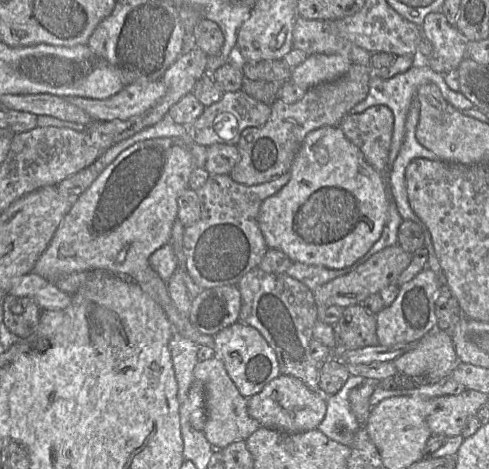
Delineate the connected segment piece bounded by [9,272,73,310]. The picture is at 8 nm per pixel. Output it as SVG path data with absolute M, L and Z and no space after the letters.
M34 272L22 276L10 289L9 294L28 297L42 310L62 310L72 303L72 295L58 289L50 280Z

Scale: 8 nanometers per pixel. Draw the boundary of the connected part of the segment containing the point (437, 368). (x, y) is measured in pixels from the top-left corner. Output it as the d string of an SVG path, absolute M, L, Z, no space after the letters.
M434 329L421 338L413 350L393 361L398 373L423 377L431 383L443 382L456 365L458 357L449 331Z

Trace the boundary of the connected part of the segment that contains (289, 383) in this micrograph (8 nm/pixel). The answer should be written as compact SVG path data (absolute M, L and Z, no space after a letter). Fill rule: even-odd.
M280 374L259 393L247 399L247 409L260 426L286 433L300 433L318 428L325 417L326 397L309 389L300 379Z

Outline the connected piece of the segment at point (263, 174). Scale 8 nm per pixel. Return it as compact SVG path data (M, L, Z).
M352 63L343 76L308 89L298 102L286 104L279 98L276 99L270 106L270 117L263 126L247 128L240 134L235 145L239 161L228 174L230 178L240 185L254 186L270 182L289 172L306 135L322 127L338 126L367 97L373 74L371 66Z

